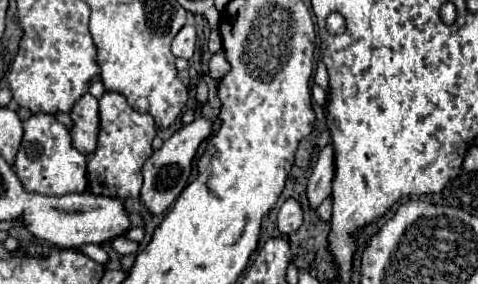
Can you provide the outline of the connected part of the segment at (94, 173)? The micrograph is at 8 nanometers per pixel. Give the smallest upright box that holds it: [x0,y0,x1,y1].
[88,91,156,197]

